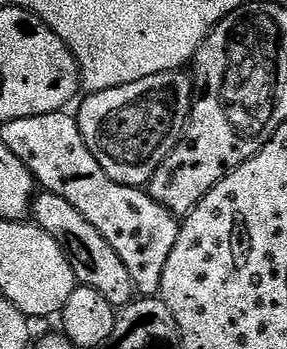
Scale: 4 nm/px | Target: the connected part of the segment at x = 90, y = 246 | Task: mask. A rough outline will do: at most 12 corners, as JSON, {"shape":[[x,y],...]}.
{"shape":[[46,192],[31,212],[80,287],[115,308],[132,303],[126,266],[66,199]]}

